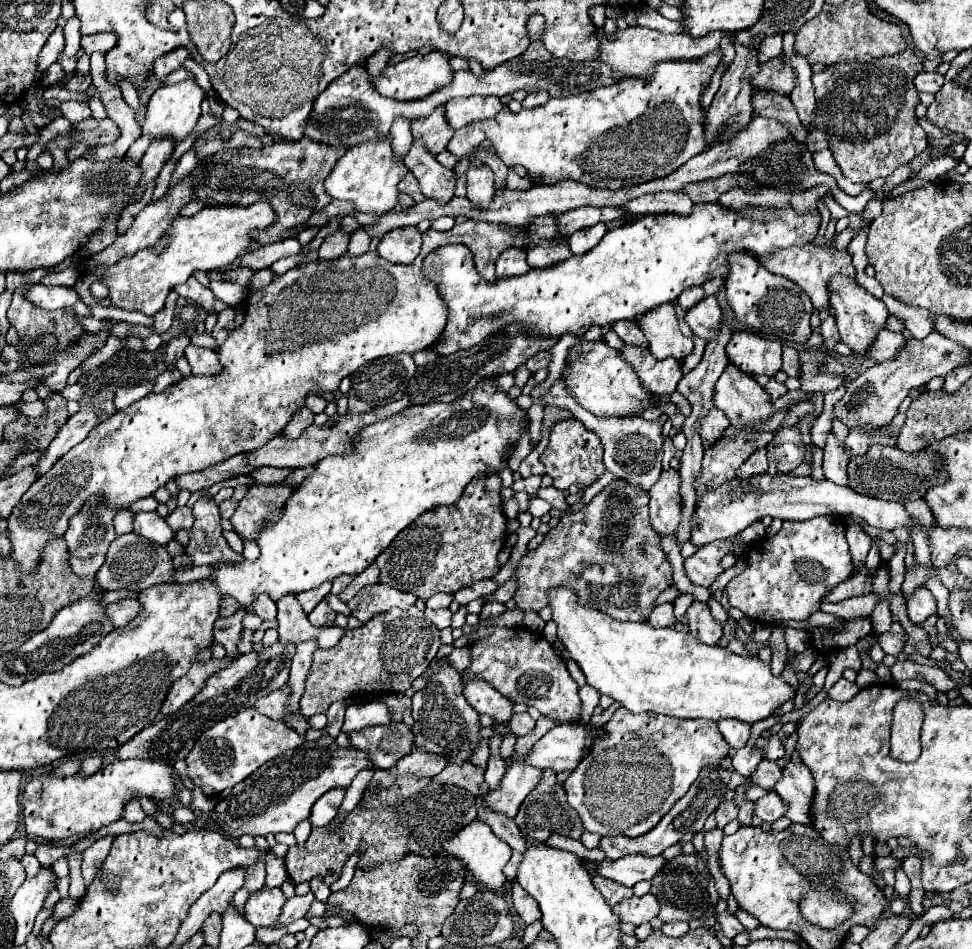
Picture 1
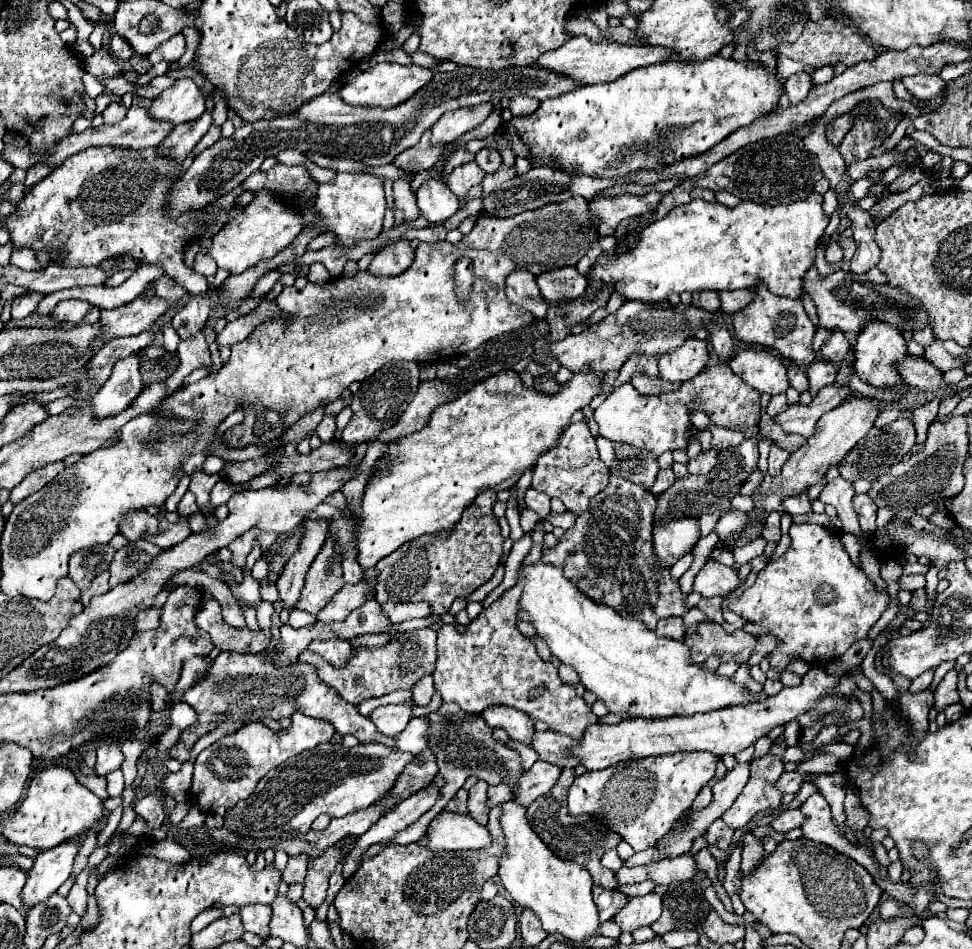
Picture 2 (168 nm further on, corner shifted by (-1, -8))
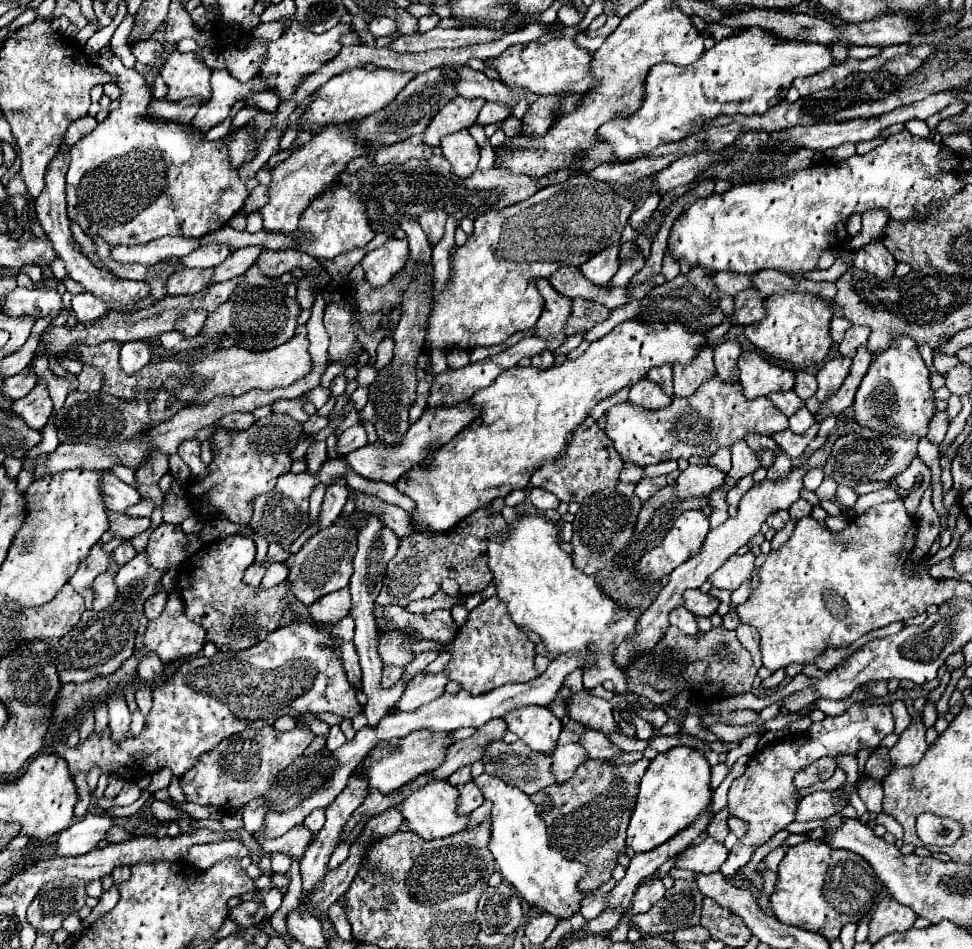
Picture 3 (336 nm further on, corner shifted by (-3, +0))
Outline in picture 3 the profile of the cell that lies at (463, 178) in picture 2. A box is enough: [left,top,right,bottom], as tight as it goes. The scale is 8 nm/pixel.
[440,129,480,177]

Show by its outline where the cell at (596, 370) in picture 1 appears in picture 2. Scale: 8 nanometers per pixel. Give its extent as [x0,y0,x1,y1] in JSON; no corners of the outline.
[594,363,760,457]

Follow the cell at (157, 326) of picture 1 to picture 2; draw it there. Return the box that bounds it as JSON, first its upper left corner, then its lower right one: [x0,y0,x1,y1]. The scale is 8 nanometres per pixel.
[88,329,154,387]

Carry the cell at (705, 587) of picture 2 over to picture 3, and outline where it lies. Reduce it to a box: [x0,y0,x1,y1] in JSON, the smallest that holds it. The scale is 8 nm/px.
[710,555,754,591]

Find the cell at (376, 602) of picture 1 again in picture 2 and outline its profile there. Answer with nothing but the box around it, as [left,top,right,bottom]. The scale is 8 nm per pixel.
[382,603,430,623]

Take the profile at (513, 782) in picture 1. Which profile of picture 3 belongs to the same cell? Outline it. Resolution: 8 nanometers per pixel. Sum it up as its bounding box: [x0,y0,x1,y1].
[552,743,588,783]

